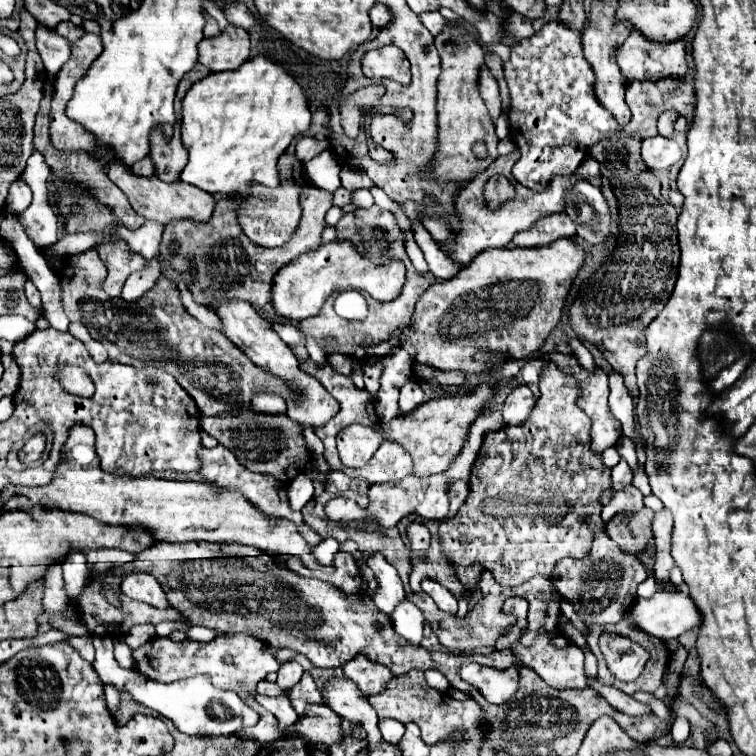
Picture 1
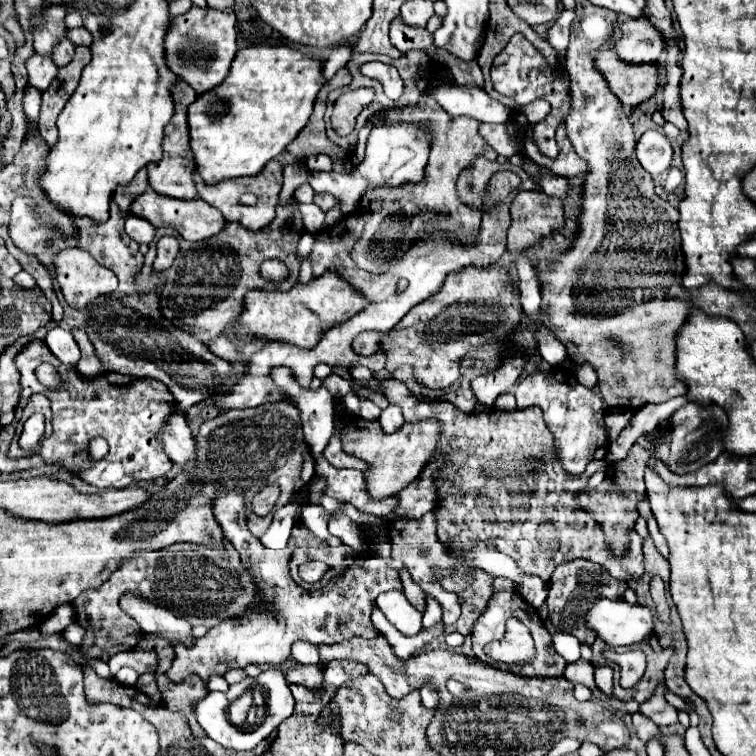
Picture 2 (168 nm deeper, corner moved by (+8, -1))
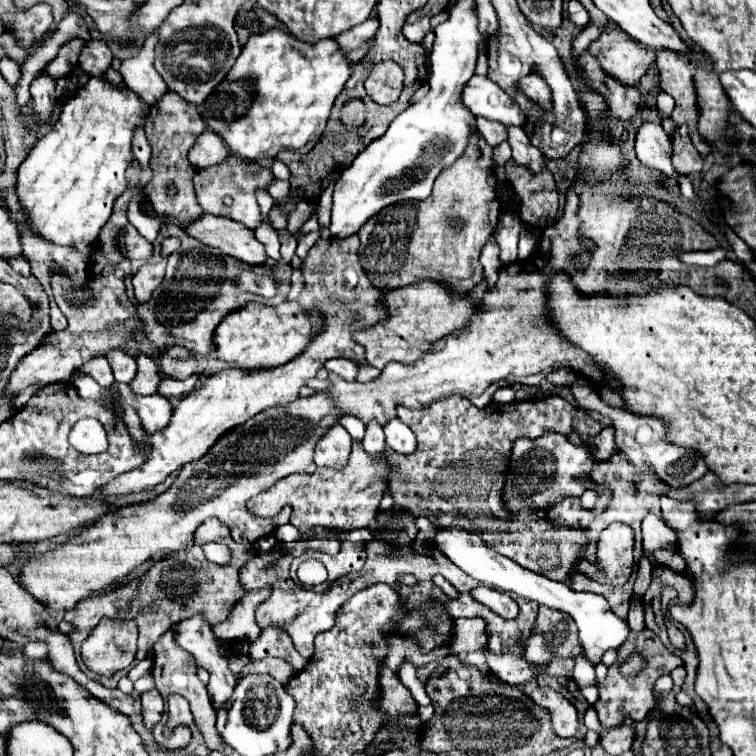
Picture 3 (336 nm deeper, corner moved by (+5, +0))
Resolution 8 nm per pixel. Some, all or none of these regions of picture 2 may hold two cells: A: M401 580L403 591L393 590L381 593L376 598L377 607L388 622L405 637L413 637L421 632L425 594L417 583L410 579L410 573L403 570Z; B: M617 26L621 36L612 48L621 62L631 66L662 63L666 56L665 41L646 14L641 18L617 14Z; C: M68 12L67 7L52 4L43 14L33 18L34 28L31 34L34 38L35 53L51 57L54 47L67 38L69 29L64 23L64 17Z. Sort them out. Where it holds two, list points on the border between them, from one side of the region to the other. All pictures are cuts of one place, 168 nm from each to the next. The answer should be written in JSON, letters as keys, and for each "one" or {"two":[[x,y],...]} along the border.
{"A":{"two":[[403,591],[408,600],[422,612]]},"B":"one","C":"one"}

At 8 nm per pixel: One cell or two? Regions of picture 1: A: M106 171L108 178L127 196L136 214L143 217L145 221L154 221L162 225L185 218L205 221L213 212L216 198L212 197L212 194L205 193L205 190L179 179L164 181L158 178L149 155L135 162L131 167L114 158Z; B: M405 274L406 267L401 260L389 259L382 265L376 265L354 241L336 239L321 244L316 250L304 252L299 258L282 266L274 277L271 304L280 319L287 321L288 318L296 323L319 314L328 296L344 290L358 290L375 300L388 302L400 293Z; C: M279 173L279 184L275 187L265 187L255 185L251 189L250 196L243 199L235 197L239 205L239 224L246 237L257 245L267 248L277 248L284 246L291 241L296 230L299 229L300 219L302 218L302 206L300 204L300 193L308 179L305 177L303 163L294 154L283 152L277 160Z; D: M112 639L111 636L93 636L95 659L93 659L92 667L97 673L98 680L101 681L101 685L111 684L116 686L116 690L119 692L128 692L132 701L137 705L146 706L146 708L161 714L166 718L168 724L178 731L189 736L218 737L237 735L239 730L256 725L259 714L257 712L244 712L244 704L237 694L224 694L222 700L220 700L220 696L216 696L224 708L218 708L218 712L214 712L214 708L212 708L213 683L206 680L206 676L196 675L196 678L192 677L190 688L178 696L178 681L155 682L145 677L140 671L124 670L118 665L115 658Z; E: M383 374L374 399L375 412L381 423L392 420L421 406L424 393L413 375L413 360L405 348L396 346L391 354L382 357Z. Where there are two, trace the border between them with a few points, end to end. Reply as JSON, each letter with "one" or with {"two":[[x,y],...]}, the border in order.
{"A":{"two":[[131,167],[132,170],[140,175],[148,176],[154,174]]},"B":"one","C":"one","D":"one","E":{"two":[[413,376],[398,391],[398,406],[402,413]]}}

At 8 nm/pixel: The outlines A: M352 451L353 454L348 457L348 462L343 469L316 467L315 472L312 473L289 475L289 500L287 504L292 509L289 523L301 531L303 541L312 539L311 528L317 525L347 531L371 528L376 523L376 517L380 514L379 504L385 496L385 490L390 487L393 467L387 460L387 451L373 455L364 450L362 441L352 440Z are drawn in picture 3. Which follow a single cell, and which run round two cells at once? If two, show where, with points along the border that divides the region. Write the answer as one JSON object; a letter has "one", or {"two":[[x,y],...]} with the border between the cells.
{"A":"one"}

